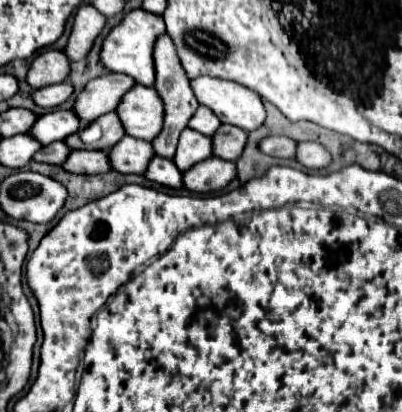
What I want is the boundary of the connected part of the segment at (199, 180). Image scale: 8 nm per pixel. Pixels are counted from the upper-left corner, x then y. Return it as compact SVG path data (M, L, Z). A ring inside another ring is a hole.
M212 156L210 160L198 162L194 168L184 172L186 188L192 192L216 192L226 188L236 178L236 164Z

